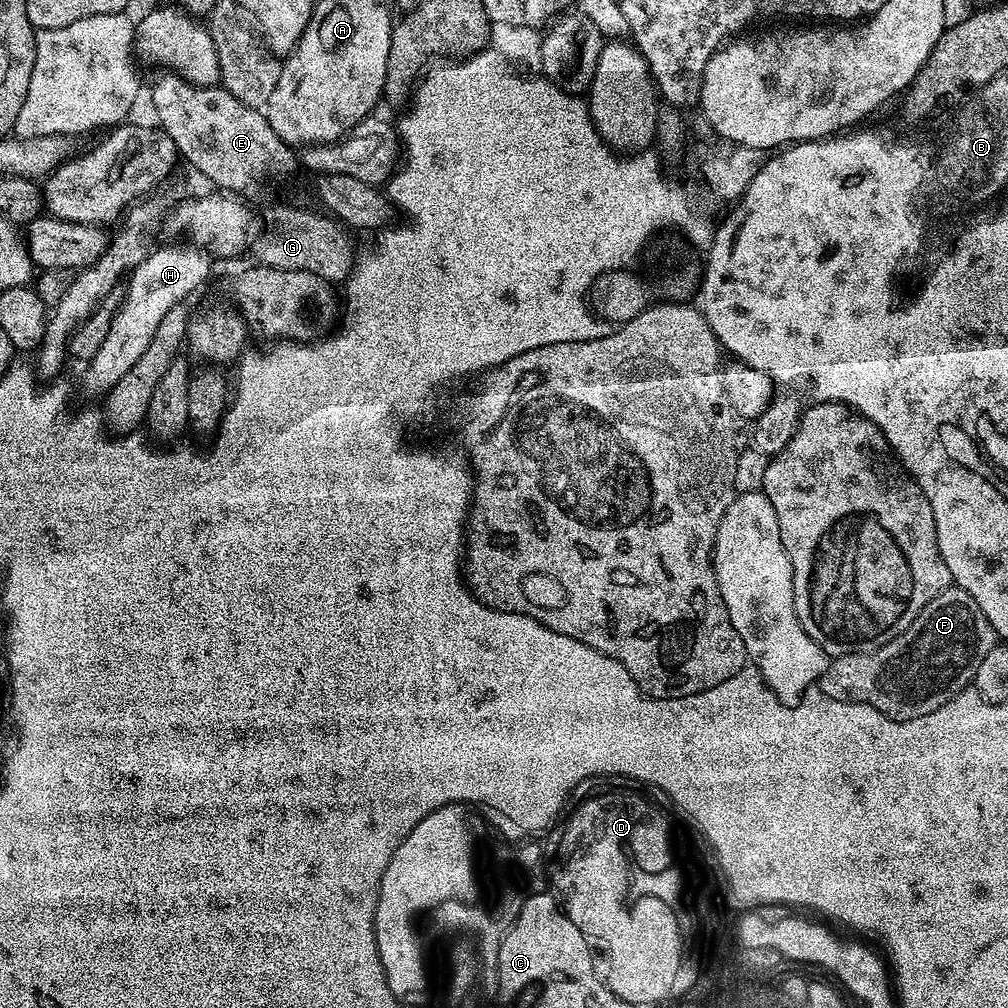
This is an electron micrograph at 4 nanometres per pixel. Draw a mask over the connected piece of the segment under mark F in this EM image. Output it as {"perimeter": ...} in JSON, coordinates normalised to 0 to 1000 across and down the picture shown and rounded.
{"perimeter":[[[945,581],[935,585],[927,597],[919,597],[911,613],[879,641],[828,652],[813,670],[812,683],[823,692],[831,692],[831,696],[867,700],[885,714],[915,712],[915,708],[931,704],[965,678],[971,658],[989,635],[970,597],[958,585]]]}

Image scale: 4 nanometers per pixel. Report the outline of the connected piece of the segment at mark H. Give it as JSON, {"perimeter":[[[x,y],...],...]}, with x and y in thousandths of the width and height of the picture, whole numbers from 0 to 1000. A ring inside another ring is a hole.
{"perimeter":[[[193,245],[159,246],[148,250],[147,255],[132,266],[122,287],[123,299],[117,302],[109,327],[101,338],[101,343],[92,349],[86,358],[87,366],[83,369],[79,381],[91,393],[102,394],[125,371],[133,359],[145,348],[145,343],[152,338],[157,323],[165,310],[174,302],[184,301],[193,286],[198,286],[210,270],[211,259],[207,251]]]}

